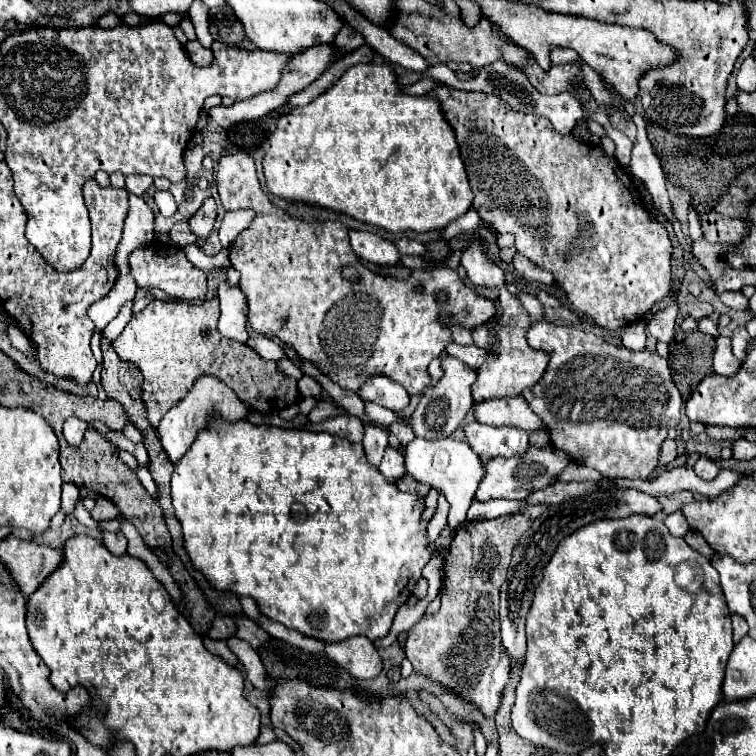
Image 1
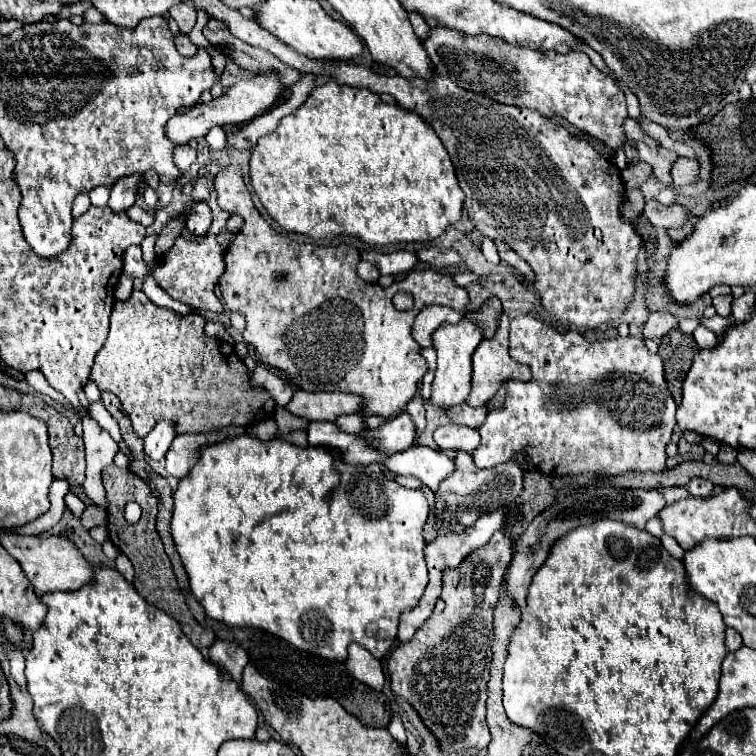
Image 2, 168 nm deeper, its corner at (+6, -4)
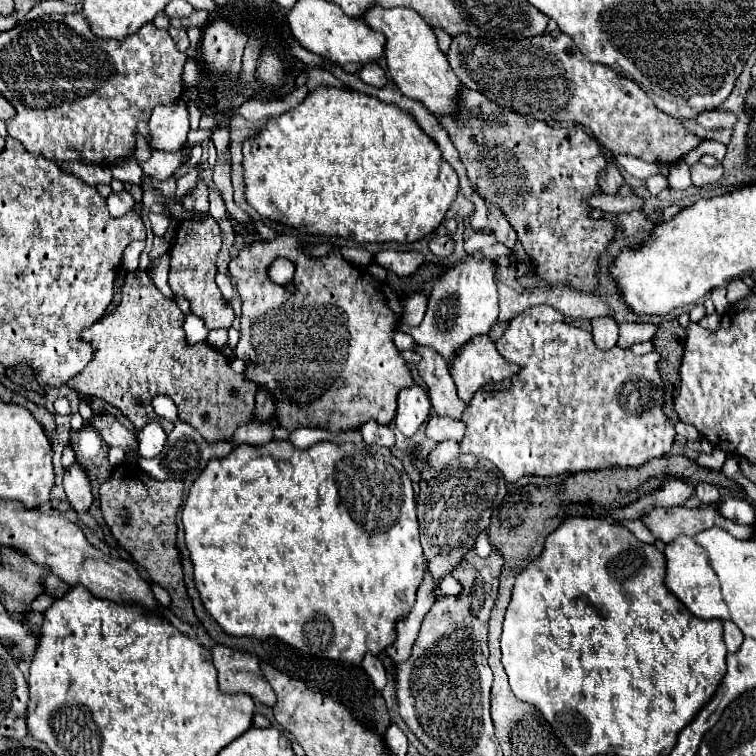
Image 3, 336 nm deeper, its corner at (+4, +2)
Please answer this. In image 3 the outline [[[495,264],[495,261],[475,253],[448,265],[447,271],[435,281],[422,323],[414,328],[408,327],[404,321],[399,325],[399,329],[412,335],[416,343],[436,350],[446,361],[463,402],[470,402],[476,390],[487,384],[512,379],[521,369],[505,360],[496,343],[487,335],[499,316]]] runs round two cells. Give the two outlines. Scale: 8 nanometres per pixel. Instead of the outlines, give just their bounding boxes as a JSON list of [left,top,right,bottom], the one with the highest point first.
[[399,253,499,365],[449,335,521,402]]

